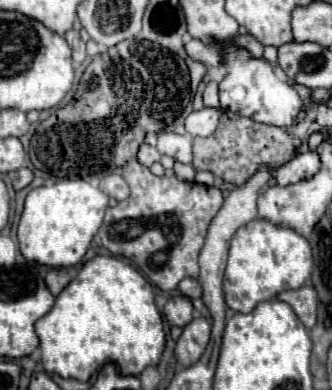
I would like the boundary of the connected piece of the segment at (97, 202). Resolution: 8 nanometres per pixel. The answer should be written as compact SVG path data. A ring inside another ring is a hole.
M81 178L33 188L25 198L25 208L17 228L21 254L31 262L39 262L51 268L79 264L103 222L107 200L109 198L105 192Z

